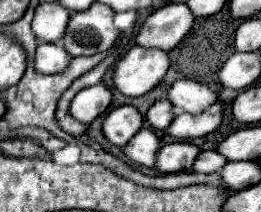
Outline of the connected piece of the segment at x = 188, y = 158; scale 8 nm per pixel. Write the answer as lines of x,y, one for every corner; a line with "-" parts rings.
170,142
170,144
164,144
160,148
158,160
156,160
156,168
160,172
166,172
166,174
184,172
184,170
192,168
192,164
198,158
198,154
200,154
200,148
194,146
194,144

